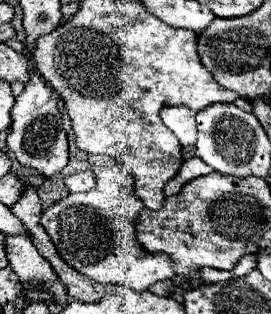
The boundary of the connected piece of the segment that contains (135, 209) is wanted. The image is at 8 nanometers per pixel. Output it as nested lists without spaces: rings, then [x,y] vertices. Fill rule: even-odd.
[[[105,155],[87,157],[97,185],[87,193],[71,193],[43,211],[41,225],[51,237],[63,261],[97,283],[121,283],[135,291],[147,291],[153,283],[176,276],[167,255],[147,255],[135,239],[135,219],[143,203],[133,193],[131,173]]]

